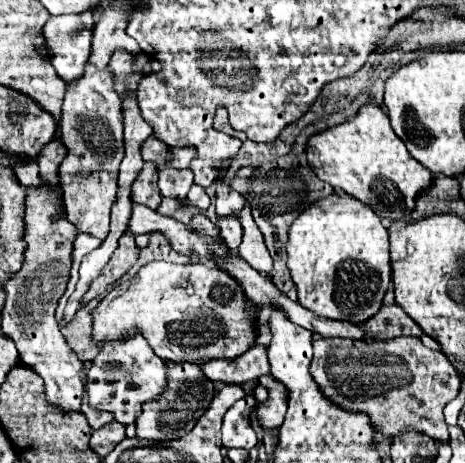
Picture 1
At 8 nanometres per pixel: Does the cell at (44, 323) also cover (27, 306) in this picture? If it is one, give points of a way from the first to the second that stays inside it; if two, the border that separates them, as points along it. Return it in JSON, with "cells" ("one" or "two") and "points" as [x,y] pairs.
{"cells":"one","points":[[40,311]]}

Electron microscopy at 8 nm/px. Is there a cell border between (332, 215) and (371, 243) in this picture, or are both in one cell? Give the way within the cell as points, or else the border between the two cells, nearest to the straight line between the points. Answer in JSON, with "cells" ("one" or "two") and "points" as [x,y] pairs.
{"cells":"one","points":[[350,224]]}

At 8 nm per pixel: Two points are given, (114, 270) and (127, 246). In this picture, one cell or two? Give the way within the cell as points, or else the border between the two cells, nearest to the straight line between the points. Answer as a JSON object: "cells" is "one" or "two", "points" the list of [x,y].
{"cells":"one","points":[[122,260]]}

